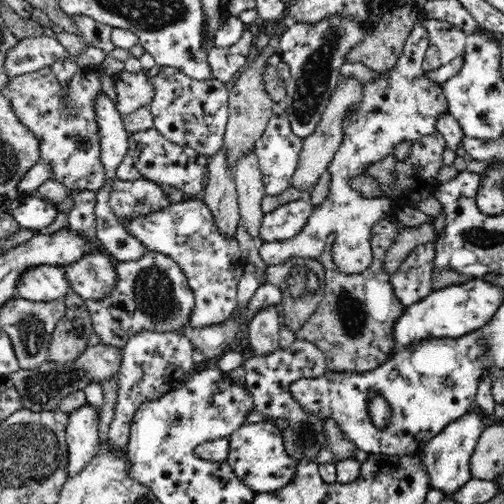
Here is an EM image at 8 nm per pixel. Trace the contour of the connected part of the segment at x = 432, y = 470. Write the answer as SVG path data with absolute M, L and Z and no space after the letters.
M474 408L458 420L447 424L441 434L427 442L419 455L422 456L425 471L429 476L430 490L432 488L433 490L441 490L447 498L451 498L454 492L458 492L472 478L470 459L474 454L482 432L488 426L488 422L486 417Z

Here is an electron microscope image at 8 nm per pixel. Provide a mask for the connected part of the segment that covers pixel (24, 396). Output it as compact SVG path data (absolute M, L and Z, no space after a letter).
M97 346L86 347L83 354L78 356L75 362L68 362L66 365L58 365L48 360L42 364L42 367L35 370L20 370L8 376L18 389L22 408L32 412L57 410L59 401L75 390L83 390L91 382L103 382L112 377L116 377L122 365L123 352L120 347Z

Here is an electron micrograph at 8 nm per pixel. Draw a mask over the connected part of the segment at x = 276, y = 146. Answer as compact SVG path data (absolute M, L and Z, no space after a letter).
M272 115L262 136L255 142L255 155L258 157L259 169L262 173L264 190L268 196L282 194L290 188L290 179L295 173L302 150L303 139L294 134L286 115Z

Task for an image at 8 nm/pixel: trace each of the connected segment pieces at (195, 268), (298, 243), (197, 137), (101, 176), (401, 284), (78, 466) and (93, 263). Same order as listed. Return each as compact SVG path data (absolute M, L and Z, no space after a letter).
M186 197L180 203L170 204L158 212L150 212L146 216L138 216L134 220L120 220L132 236L138 238L144 248L171 256L184 271L188 285L195 295L195 308L190 316L190 328L208 327L212 324L221 324L229 320L238 307L237 286L245 270L243 250L238 241L229 236L222 236L215 223L211 210L202 200Z
M421 11L419 16L420 19L412 27L394 68L383 73L376 71L371 82L363 83L366 94L362 102L352 107L345 116L341 145L327 168L330 171L331 185L324 202L313 207L306 224L296 236L282 242L259 244L259 255L267 265L285 263L293 256L314 258L320 262L327 236L335 232L331 255L340 272L358 274L370 266L373 259L371 230L378 220L382 220L382 216L389 213L391 199L383 196L361 196L361 192L351 188L349 180L366 173L365 168L369 164L392 155L398 143L405 140L413 143L421 136L436 132L438 116L449 112L442 85L430 79L422 67L429 46L429 36L426 27L422 25L426 18Z
M155 65L146 71L154 85L154 101L149 105L153 126L164 138L179 145L188 145L208 157L214 156L225 144L224 136L229 120L229 83L218 79L194 80L171 67Z
M50 66L36 72L15 76L9 79L8 88L12 92L12 108L24 126L28 127L40 142L40 161L52 167L52 179L61 182L70 190L90 190L98 192L108 177L101 163L101 144L99 126L96 120L94 103L103 94L102 82L98 75L100 66L81 67L66 86L61 86Z
M434 241L419 244L400 263L390 282L396 297L406 308L424 300L432 291Z
M88 403L69 414L65 431L68 478L84 470L96 454L96 448L99 447L99 418L98 409Z
M108 254L82 256L78 262L62 266L72 291L86 300L100 301L111 294L116 284L115 262Z

